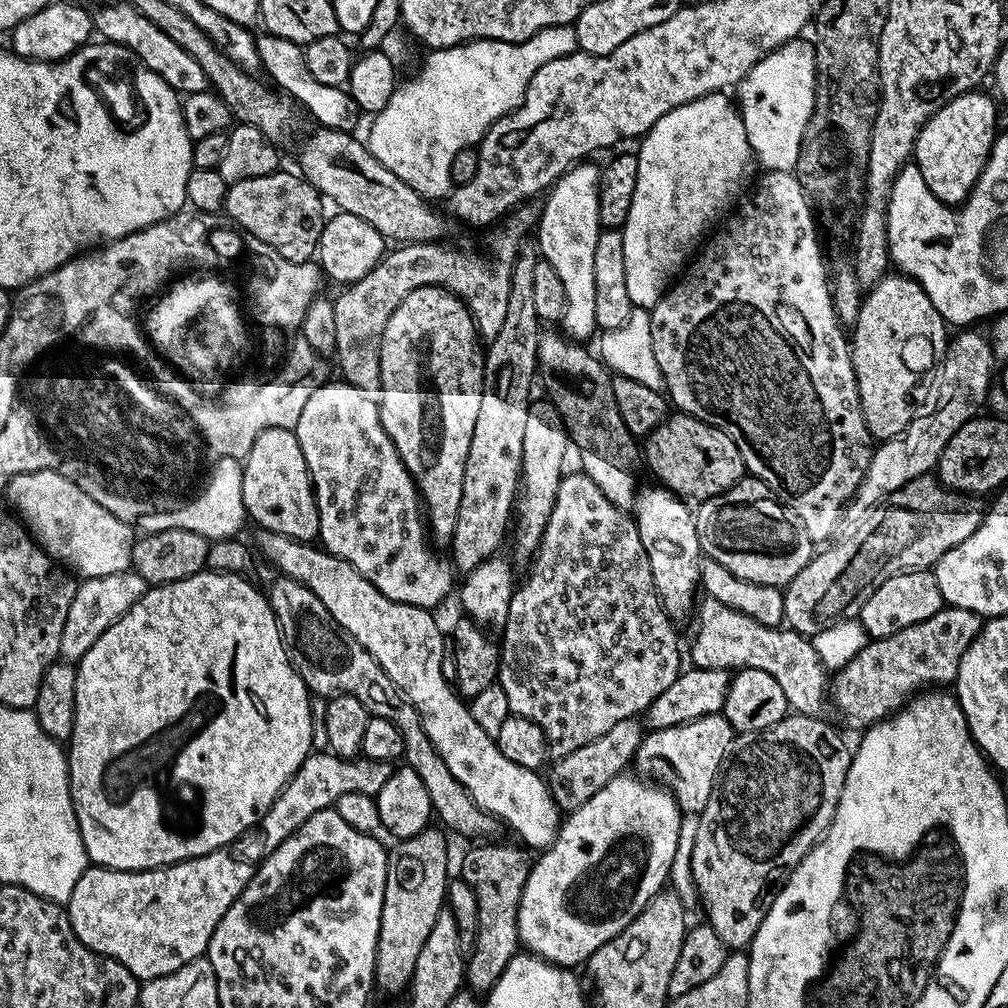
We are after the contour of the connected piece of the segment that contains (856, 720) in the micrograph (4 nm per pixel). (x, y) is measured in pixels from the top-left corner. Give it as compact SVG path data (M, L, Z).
M945 606L938 614L918 622L914 626L906 626L889 636L869 639L846 666L835 669L830 680L830 704L836 707L840 720L848 728L867 730L880 720L886 720L894 712L900 711L913 696L921 690L931 689L933 686L948 686L953 683L958 674L958 666L962 662L962 654L974 642L980 632L982 618L974 614L974 610L962 610Z

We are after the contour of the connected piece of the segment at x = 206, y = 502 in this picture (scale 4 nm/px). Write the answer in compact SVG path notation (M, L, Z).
M221 458L212 467L207 477L204 490L199 498L182 506L182 510L163 512L162 514L150 514L142 516L138 521L141 533L161 532L162 530L194 530L194 534L202 534L208 541L227 540L235 537L236 532L243 524L246 524L246 513L242 502L242 474L244 465L234 458Z

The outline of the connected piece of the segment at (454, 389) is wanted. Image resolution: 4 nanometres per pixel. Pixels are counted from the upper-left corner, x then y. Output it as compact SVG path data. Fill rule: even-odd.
M419 288L410 294L406 294L406 298L402 298L398 310L394 310L394 314L390 314L390 322L386 322L386 330L380 339L380 390L378 393L380 421L386 430L386 434L390 434L390 442L394 442L406 470L412 475L412 481L416 483L416 489L420 491L420 499L426 513L426 523L430 529L430 536L437 545L440 543L448 546L452 542L454 526L458 518L458 506L462 502L462 478L466 470L466 454L470 454L470 438L474 438L474 422L478 419L478 409L480 409L482 403L484 358L481 345L479 348L476 345L476 340L478 341L476 323L472 321L472 316L468 313L468 307L465 306L460 297L455 296L453 292L447 292L445 288Z

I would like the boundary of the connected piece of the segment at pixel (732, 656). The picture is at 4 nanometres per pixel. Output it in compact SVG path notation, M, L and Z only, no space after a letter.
M703 597L702 604L697 605L696 618L698 620L698 628L694 634L694 642L690 648L692 656L691 663L702 669L722 669L727 672L737 672L744 668L765 670L766 674L770 674L786 695L789 707L801 716L819 717L826 708L826 695L828 692L828 672L824 664L818 658L817 651L814 650L812 641L809 637L801 635L789 628L772 628L762 626L761 623L747 618L744 614L731 610L717 599Z

